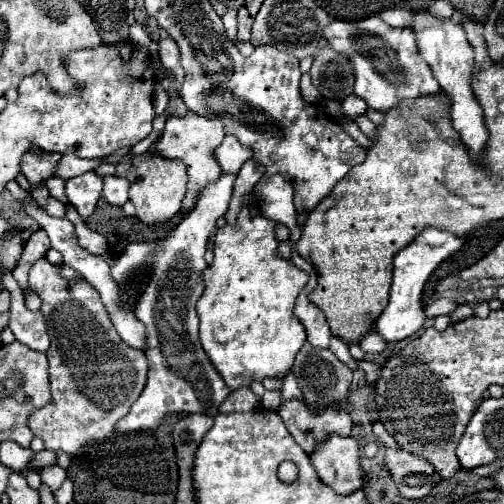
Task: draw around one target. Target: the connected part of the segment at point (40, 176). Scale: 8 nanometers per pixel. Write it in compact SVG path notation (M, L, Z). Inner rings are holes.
M25 153L23 159L21 159L21 173L27 177L29 183L41 183L49 177L55 175L57 171L57 163L61 161L61 153Z

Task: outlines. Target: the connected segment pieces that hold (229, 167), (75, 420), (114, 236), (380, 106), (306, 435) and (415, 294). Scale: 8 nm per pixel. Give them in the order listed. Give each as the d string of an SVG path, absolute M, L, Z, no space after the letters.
M225 135L223 143L219 145L219 149L215 153L217 153L217 161L219 161L223 173L238 173L241 165L247 159L251 159L253 149L241 145L235 135Z
M39 259L29 271L29 289L41 297L41 313L47 321L47 335L51 339L51 345L45 353L49 361L51 403L29 417L29 427L37 437L45 441L45 449L65 451L67 455L71 455L75 451L81 451L85 445L103 441L113 433L115 423L129 413L129 407L141 395L149 365L147 357L141 351L135 351L127 347L127 343L123 343L95 287L91 287L85 279L61 279L59 269L61 267L51 265L47 259Z
M101 197L97 203L97 209L95 209L95 215L91 215L91 219L87 221L87 227L105 235L107 243L109 243L109 253L113 257L117 257L123 253L123 247L127 243L159 241L159 239L167 237L167 233L173 231L183 217L185 217L185 213L179 211L173 219L169 219L165 223L145 225L145 223L137 221L135 217L127 217L121 207L113 207Z
M371 15L361 21L333 21L323 31L325 39L335 51L347 53L355 67L355 95L367 101L375 111L387 113L391 107L401 105L405 99L417 99L423 95L441 93L431 67L423 61L413 29L397 29L381 21L379 15Z
M301 399L283 403L277 413L281 415L295 443L309 455L311 451L315 451L315 443L327 439L333 433L341 437L349 437L353 427L351 415L345 409L335 411L327 407L327 409L311 411Z
M435 227L423 229L405 249L401 249L395 255L395 267L393 267L393 285L389 291L389 305L381 313L381 317L375 321L375 333L383 335L387 343L403 341L409 335L417 333L423 327L425 321L425 311L423 311L423 287L429 275L435 271L435 267L445 261L449 255L459 251L463 245L463 237L451 233L451 231L441 231Z

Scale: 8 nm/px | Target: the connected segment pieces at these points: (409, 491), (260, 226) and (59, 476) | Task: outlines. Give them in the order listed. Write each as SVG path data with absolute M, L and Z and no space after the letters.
M387 449L385 467L405 499L423 499L441 481L427 459L403 449Z
M253 193L243 195L243 209L235 225L225 225L215 233L213 263L203 271L205 293L197 301L197 313L201 319L199 339L207 351L215 369L225 377L225 383L235 391L239 387L249 387L253 381L263 381L265 377L287 375L293 367L297 351L305 343L305 327L295 317L293 307L301 289L307 285L309 275L295 267L287 259L279 259L279 239L275 237L275 221L251 211Z
M51 465L51 467L43 467L43 471L39 471L39 475L41 475L41 481L45 483L45 487L47 489L51 489L51 491L55 491L55 489L59 489L59 485L65 481L65 469L61 469L59 465Z

